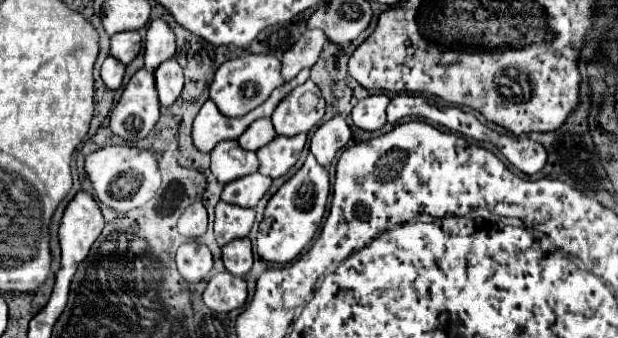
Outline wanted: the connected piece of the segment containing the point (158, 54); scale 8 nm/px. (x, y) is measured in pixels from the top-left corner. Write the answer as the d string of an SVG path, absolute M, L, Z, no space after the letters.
M154 19L146 33L146 53L144 67L154 71L162 61L174 57L176 53L176 35L164 19Z

